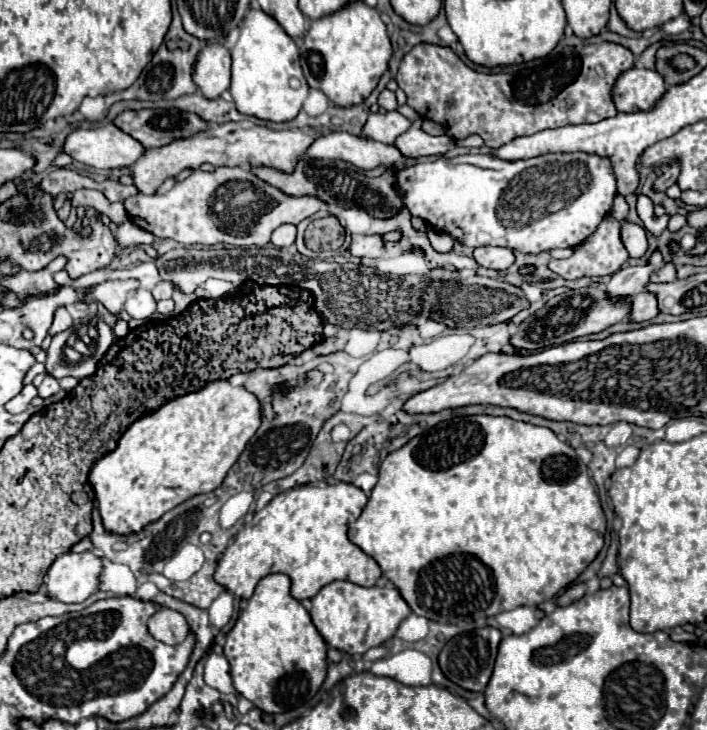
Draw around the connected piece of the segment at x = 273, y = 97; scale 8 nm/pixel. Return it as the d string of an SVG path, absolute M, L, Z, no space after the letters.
M250 9L240 27L240 37L232 47L230 93L236 109L266 121L290 121L302 109L308 89L294 39L282 31L282 25L272 15L262 9Z

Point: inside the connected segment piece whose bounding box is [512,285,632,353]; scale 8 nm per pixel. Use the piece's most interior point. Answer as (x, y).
(577, 312)

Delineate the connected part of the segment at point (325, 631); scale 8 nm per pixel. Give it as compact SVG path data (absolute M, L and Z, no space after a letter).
M332 581L312 597L312 621L324 641L348 655L364 655L370 647L378 647L394 637L402 619L410 615L408 603L394 585L362 587L350 581Z

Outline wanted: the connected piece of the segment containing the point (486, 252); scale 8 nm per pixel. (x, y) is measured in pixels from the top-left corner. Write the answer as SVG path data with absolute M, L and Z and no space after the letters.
M478 247L474 249L474 259L486 269L508 269L514 263L514 251L506 247Z

